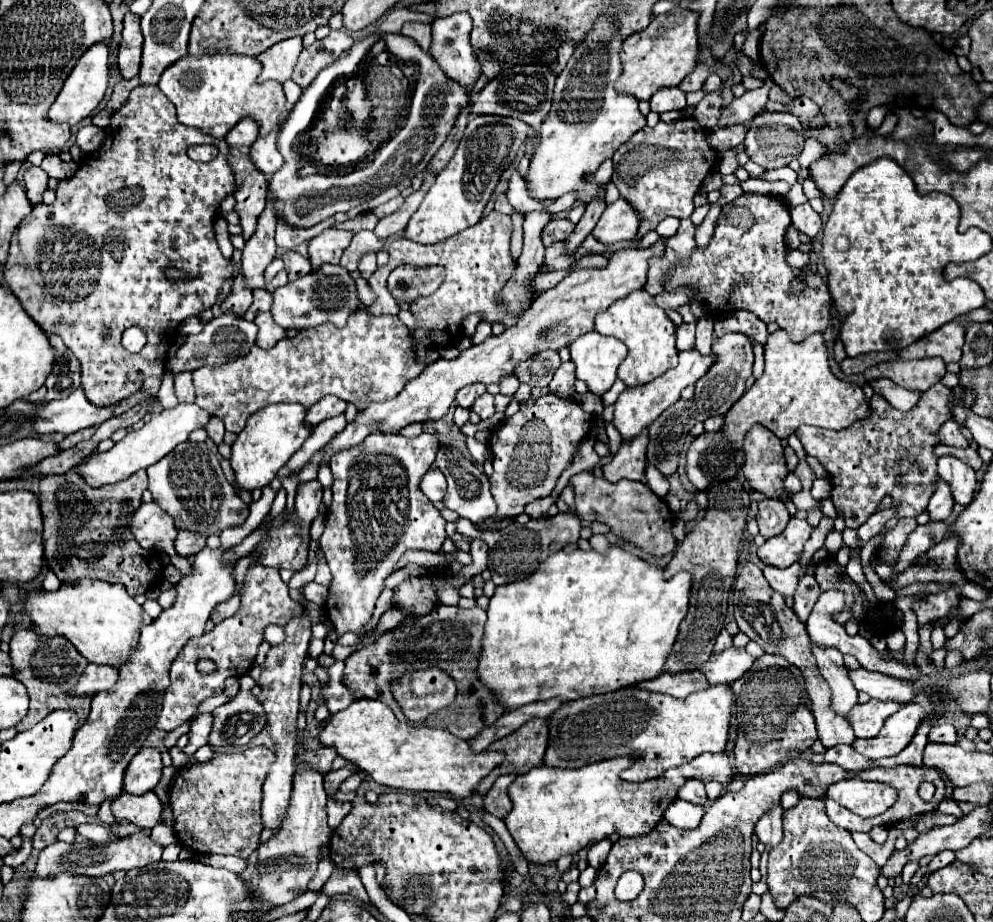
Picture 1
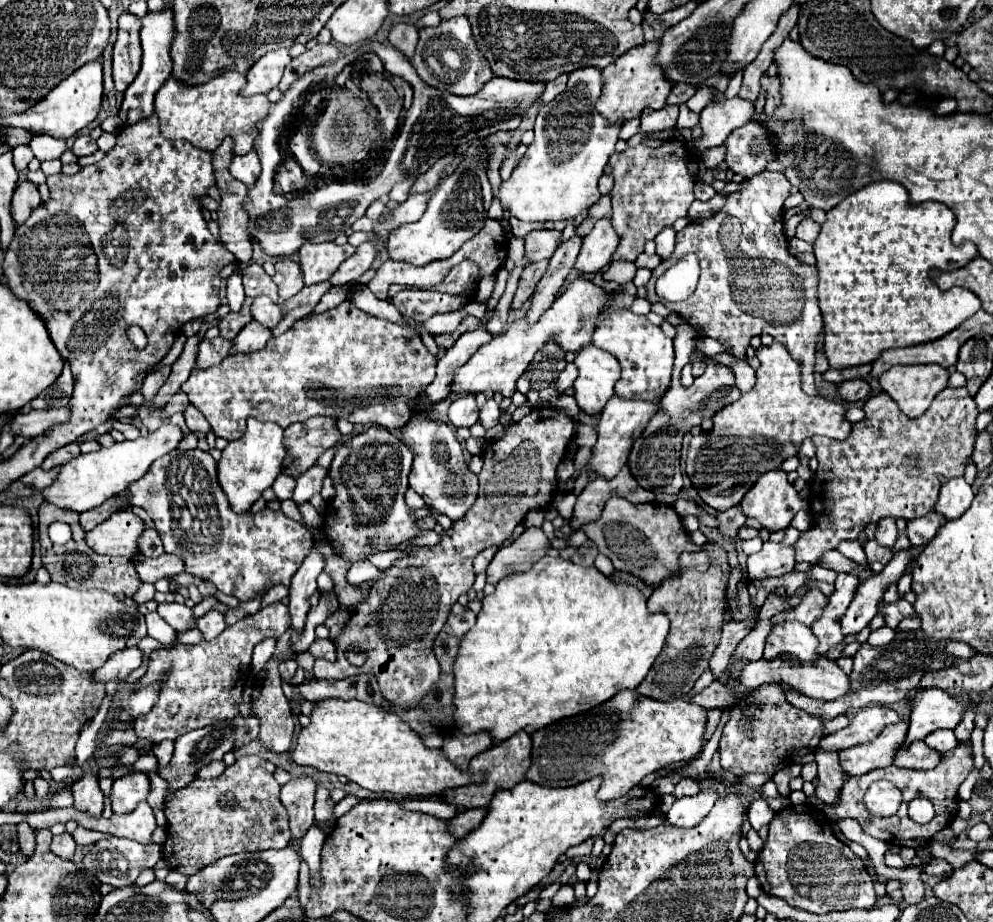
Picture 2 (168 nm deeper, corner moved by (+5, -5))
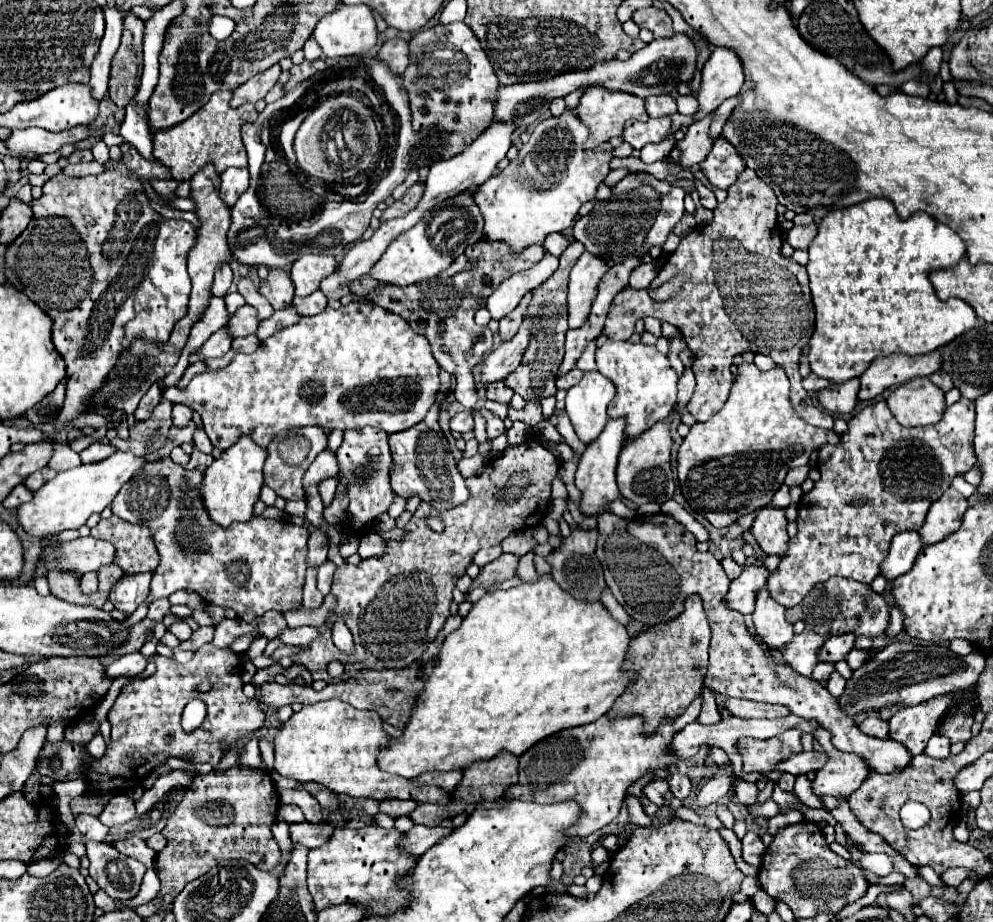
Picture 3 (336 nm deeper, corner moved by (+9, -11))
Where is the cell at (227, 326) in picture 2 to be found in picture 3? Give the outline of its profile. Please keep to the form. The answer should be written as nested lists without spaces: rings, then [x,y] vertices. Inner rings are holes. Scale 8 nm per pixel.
[[[224,325],[222,329],[218,329],[198,351],[196,355],[190,357],[190,363],[196,363],[196,361],[204,361],[204,359],[210,359],[210,357],[222,357],[224,353],[228,353],[230,349],[230,343],[232,343],[232,335],[228,333],[228,325]]]

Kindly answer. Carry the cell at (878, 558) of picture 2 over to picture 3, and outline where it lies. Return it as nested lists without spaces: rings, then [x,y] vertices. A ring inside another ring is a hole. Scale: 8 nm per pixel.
[[[964,397],[946,407],[944,417],[928,427],[902,427],[890,413],[886,401],[864,407],[848,421],[848,431],[842,433],[838,445],[822,445],[818,451],[820,481],[798,503],[798,535],[790,539],[788,553],[768,577],[770,597],[784,607],[794,607],[818,581],[828,581],[830,577],[850,577],[870,585],[880,573],[880,561],[888,557],[892,537],[906,529],[920,529],[930,505],[942,497],[952,479],[964,475],[976,463],[972,441],[974,401]]]

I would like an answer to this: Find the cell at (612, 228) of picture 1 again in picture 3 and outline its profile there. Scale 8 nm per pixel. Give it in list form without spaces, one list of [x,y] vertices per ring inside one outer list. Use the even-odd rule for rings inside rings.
[[[584,251],[570,273],[568,283],[568,323],[570,327],[580,327],[588,313],[592,299],[596,295],[602,275],[608,271],[608,263],[594,253]]]

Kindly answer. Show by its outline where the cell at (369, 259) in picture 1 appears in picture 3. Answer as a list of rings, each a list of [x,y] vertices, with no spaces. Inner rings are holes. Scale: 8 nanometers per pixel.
[[[316,291],[310,297],[294,297],[294,305],[300,315],[316,315],[326,307],[326,297],[324,293]]]

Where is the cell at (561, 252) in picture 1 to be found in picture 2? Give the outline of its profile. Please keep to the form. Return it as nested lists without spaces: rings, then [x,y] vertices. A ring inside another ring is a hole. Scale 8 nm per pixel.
[[[548,261],[524,265],[524,271],[522,271],[520,281],[518,281],[518,289],[516,289],[514,299],[512,299],[512,309],[520,309],[532,297],[532,291],[536,289],[536,283],[544,275],[546,267],[548,267]]]

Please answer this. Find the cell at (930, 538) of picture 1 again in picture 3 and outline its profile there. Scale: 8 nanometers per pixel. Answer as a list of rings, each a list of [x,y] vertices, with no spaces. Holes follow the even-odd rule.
[[[842,633],[842,635],[830,637],[824,643],[824,647],[820,649],[820,661],[836,663],[836,661],[844,659],[850,653],[850,649],[854,647],[854,639],[856,639],[854,633]]]

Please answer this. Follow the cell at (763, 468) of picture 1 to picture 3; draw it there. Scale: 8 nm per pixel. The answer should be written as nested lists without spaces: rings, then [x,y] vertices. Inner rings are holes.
[[[766,505],[756,511],[756,519],[752,523],[752,535],[768,555],[784,555],[788,549],[788,533],[786,533],[786,513],[784,509],[776,509]]]

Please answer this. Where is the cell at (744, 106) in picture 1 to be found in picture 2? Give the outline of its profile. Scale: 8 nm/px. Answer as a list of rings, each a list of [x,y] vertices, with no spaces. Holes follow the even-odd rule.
[[[734,97],[724,103],[708,103],[700,113],[700,127],[702,139],[694,139],[690,143],[694,153],[702,153],[706,149],[718,147],[724,139],[738,129],[740,125],[748,123],[754,115],[754,105],[746,99]]]

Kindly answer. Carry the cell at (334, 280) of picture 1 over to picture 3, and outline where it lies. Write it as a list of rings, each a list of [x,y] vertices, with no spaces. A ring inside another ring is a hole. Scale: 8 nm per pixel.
[[[244,305],[240,307],[232,317],[230,317],[230,333],[232,337],[246,337],[250,333],[256,333],[260,321],[256,317],[256,309],[252,309],[250,305]]]

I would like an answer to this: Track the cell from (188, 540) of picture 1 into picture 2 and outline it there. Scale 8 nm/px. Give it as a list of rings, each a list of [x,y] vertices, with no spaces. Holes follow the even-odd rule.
[[[160,555],[156,559],[150,559],[146,557],[142,561],[142,557],[136,557],[134,559],[134,567],[136,567],[136,573],[138,573],[138,579],[142,583],[156,583],[158,579],[164,579],[164,577],[174,577],[178,573],[182,573],[184,569],[184,563],[180,563],[180,559],[176,559],[176,555]]]

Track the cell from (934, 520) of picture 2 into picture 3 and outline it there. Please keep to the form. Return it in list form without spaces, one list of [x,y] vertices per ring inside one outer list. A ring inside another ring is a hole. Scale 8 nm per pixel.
[[[912,531],[912,533],[896,533],[896,537],[892,539],[888,557],[880,565],[880,573],[888,581],[896,579],[898,575],[902,575],[902,573],[906,573],[906,571],[912,569],[918,553],[922,549],[924,549],[924,543],[922,543],[922,537],[920,537],[918,531]]]

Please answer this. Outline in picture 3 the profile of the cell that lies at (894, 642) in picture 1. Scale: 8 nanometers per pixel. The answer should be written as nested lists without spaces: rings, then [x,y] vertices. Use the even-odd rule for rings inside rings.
[[[976,685],[960,691],[946,693],[940,697],[932,697],[920,705],[900,707],[898,713],[888,721],[890,723],[890,739],[900,741],[908,747],[912,755],[924,751],[928,739],[934,735],[940,717],[956,703],[964,701],[964,697],[976,697]]]

